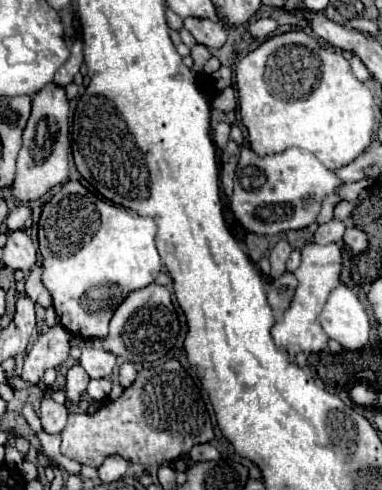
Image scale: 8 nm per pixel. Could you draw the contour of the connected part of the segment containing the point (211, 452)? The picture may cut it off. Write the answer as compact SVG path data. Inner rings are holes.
M198 444L190 450L190 458L194 462L202 462L202 460L220 460L220 452L212 446L212 444Z

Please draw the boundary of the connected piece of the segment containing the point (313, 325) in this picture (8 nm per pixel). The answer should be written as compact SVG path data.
M306 242L304 248L300 250L302 254L302 264L300 268L294 272L294 276L298 278L298 288L294 294L294 302L292 306L282 314L282 320L276 322L276 326L272 328L272 338L276 342L276 346L288 350L290 360L294 360L296 352L320 352L326 350L326 342L328 336L324 334L324 330L320 328L320 324L316 322L328 294L340 284L340 270L342 270L342 258L340 258L340 248L338 244L316 244L316 242Z

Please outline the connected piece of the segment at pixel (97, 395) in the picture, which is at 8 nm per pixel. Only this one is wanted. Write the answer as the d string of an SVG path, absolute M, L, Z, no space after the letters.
M100 378L100 380L90 380L86 392L88 392L88 396L92 400L98 400L100 402L100 400L104 400L108 396L110 388L112 388L112 382L108 378Z

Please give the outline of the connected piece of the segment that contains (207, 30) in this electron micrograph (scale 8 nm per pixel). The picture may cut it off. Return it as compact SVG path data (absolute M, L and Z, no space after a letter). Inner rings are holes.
M186 18L184 28L198 40L198 44L204 44L208 48L220 48L226 42L226 30L220 24L204 18Z

